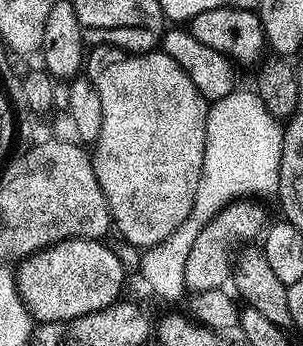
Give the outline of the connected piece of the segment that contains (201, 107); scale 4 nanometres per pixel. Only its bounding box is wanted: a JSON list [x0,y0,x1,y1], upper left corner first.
[84,46,208,250]

